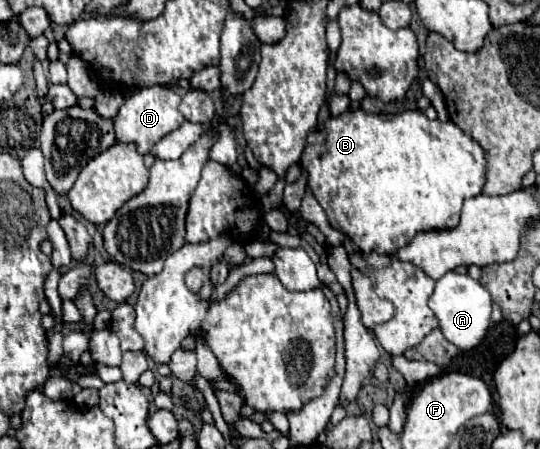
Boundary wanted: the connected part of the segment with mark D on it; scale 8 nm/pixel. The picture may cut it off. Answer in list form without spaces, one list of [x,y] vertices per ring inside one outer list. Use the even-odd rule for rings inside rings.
[[[147,87],[135,91],[125,103],[121,105],[117,117],[115,117],[115,133],[121,143],[137,143],[137,151],[141,155],[149,153],[153,145],[163,139],[167,133],[175,131],[181,123],[185,123],[185,117],[179,113],[179,103],[181,97],[171,89],[171,87]]]

